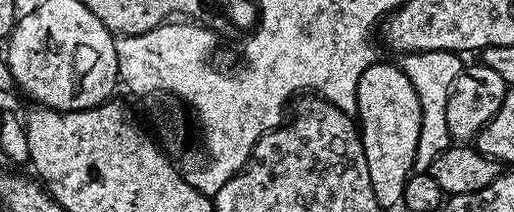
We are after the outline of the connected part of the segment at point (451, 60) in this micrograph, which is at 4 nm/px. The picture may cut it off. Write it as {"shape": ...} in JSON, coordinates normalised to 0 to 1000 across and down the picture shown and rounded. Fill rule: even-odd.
{"shape":[[[815,245],[790,255],[778,278],[776,316],[805,401],[821,500],[821,604],[813,660],[809,778],[833,792],[854,717],[877,684],[870,604],[870,472],[877,453],[877,415],[901,325],[899,259],[889,245]]]}

